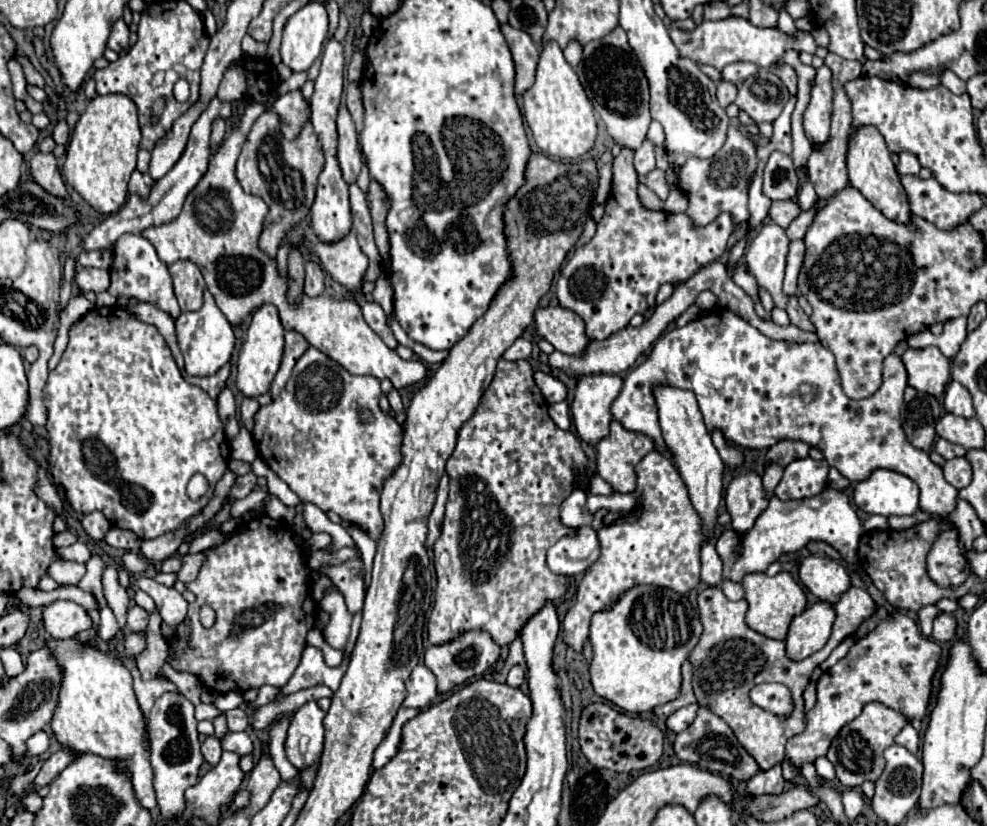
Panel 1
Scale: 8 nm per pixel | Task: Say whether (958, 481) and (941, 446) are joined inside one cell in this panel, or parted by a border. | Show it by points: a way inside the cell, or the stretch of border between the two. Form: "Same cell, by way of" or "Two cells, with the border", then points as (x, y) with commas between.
Two cells, with the border (945, 460), (951, 460), (952, 458), (957, 457), (966, 457)

